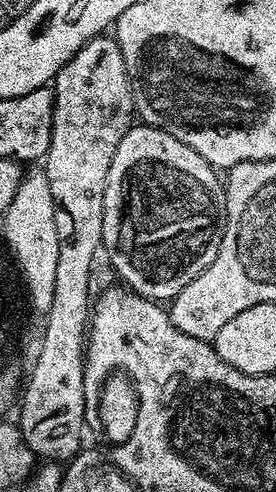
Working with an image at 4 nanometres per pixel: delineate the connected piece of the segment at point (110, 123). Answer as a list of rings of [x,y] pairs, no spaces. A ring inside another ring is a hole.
[[[101,35],[90,39],[82,48],[73,55],[63,67],[56,72],[54,78],[54,107],[52,108],[52,134],[50,135],[50,147],[48,148],[48,154],[42,159],[42,171],[46,175],[46,179],[50,183],[50,195],[54,195],[54,203],[56,204],[56,210],[54,211],[54,223],[56,224],[56,230],[58,231],[58,271],[54,273],[54,299],[52,300],[52,305],[46,311],[46,317],[48,317],[48,323],[44,327],[44,339],[40,343],[40,354],[36,357],[36,362],[32,365],[32,378],[30,376],[27,378],[26,384],[22,389],[22,404],[19,406],[18,412],[20,411],[20,418],[18,418],[18,424],[20,426],[20,432],[24,434],[26,443],[30,446],[33,453],[36,454],[37,458],[47,459],[52,463],[67,463],[71,461],[76,454],[81,451],[82,443],[80,440],[84,437],[84,416],[86,416],[86,410],[84,408],[84,361],[86,358],[86,326],[90,321],[90,297],[88,301],[88,284],[92,281],[92,260],[96,257],[96,252],[101,252],[102,242],[104,240],[104,232],[102,231],[102,219],[104,218],[104,200],[106,199],[106,179],[110,175],[110,163],[114,163],[114,151],[118,151],[118,143],[122,143],[122,135],[126,135],[126,131],[132,128],[134,124],[134,94],[132,92],[132,83],[128,79],[128,72],[126,71],[126,63],[122,59],[122,51],[118,47],[115,36],[112,35]]]

